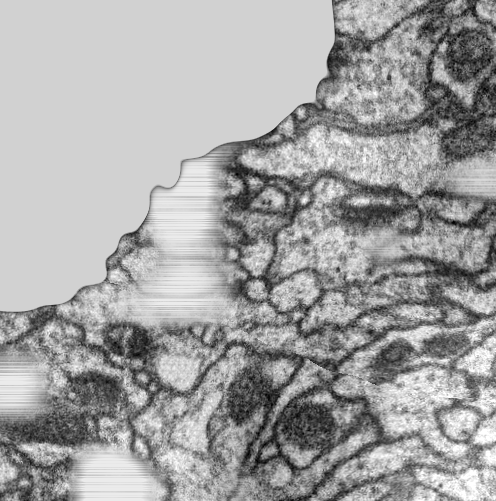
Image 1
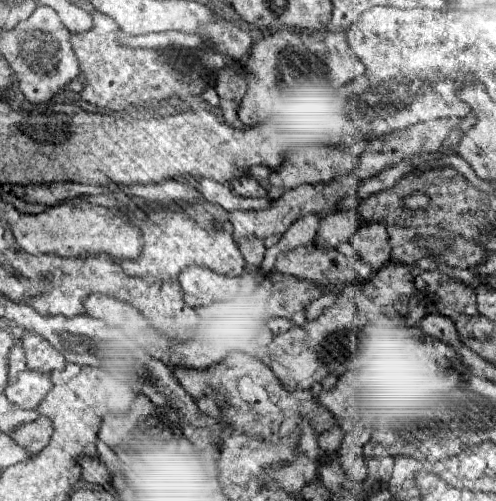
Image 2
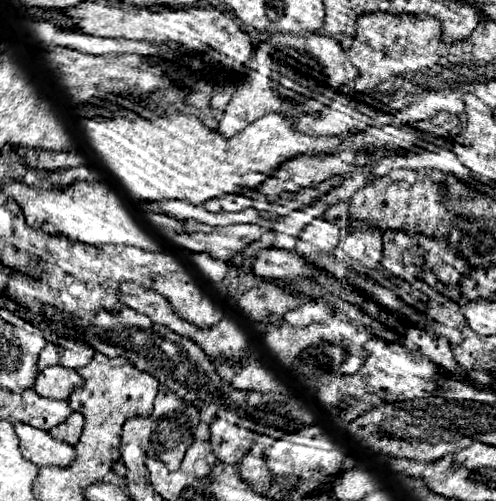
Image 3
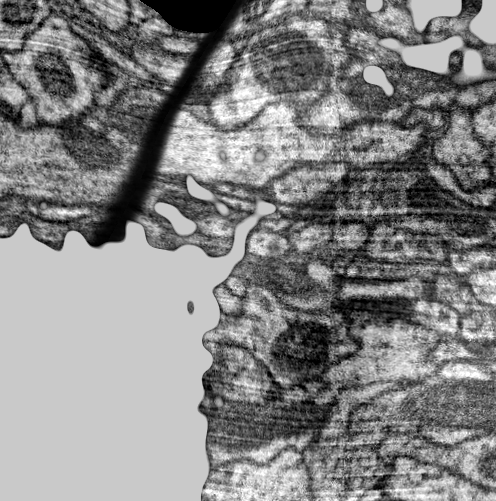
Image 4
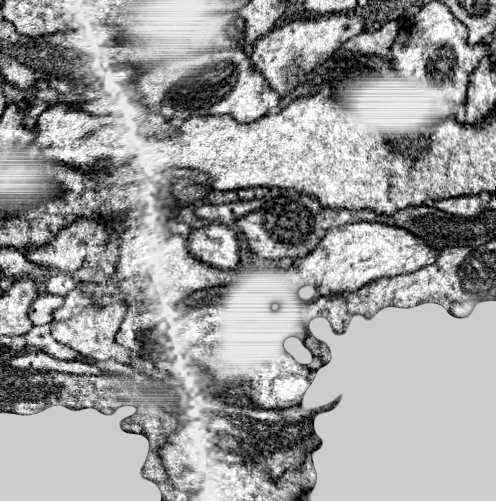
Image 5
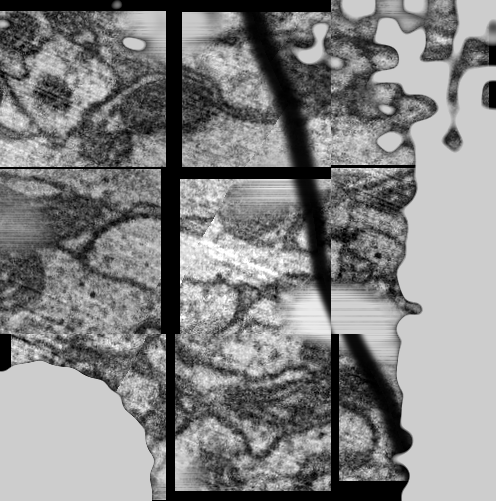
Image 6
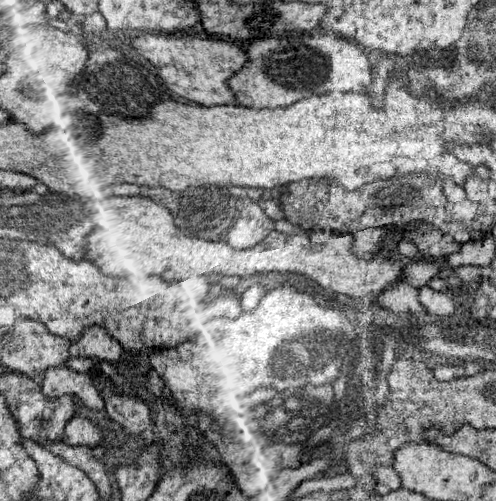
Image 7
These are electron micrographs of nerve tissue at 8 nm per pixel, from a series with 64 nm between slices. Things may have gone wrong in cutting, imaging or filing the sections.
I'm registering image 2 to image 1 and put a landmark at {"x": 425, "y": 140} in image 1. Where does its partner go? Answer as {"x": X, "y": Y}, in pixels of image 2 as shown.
{"x": 77, "y": 128}

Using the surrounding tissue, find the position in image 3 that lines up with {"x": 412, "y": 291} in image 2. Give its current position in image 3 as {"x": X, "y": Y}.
{"x": 403, "y": 308}

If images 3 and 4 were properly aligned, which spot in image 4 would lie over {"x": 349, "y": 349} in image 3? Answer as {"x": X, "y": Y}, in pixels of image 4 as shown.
{"x": 342, "y": 329}

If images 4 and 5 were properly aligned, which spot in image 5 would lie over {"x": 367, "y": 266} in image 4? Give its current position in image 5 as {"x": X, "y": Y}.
{"x": 97, "y": 261}

